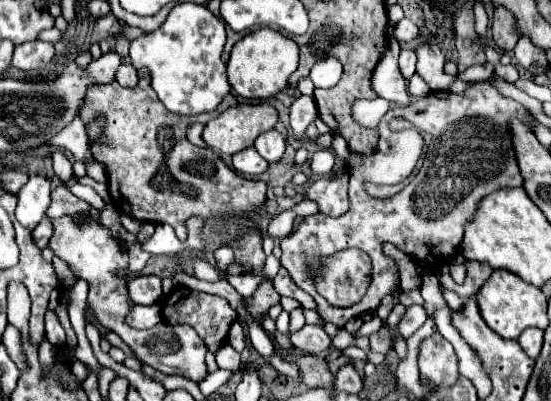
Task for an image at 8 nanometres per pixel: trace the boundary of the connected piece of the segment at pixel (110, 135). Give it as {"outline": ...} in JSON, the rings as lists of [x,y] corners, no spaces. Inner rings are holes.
{"outline":[[[147,69],[139,71],[139,83],[131,89],[121,87],[119,83],[91,87],[81,109],[81,119],[85,127],[95,121],[99,113],[107,119],[99,143],[91,143],[91,153],[99,163],[105,165],[109,195],[117,211],[139,221],[167,223],[175,229],[177,237],[185,241],[185,221],[193,215],[215,219],[219,211],[225,217],[235,213],[249,213],[255,211],[255,207],[261,207],[267,193],[265,181],[253,181],[237,175],[221,161],[217,153],[211,149],[195,147],[185,137],[189,123],[207,123],[235,105],[235,95],[229,95],[213,113],[201,113],[195,117],[179,117],[175,113],[167,113],[149,85]],[[165,137],[175,139],[175,145],[169,153],[165,153]]]}

